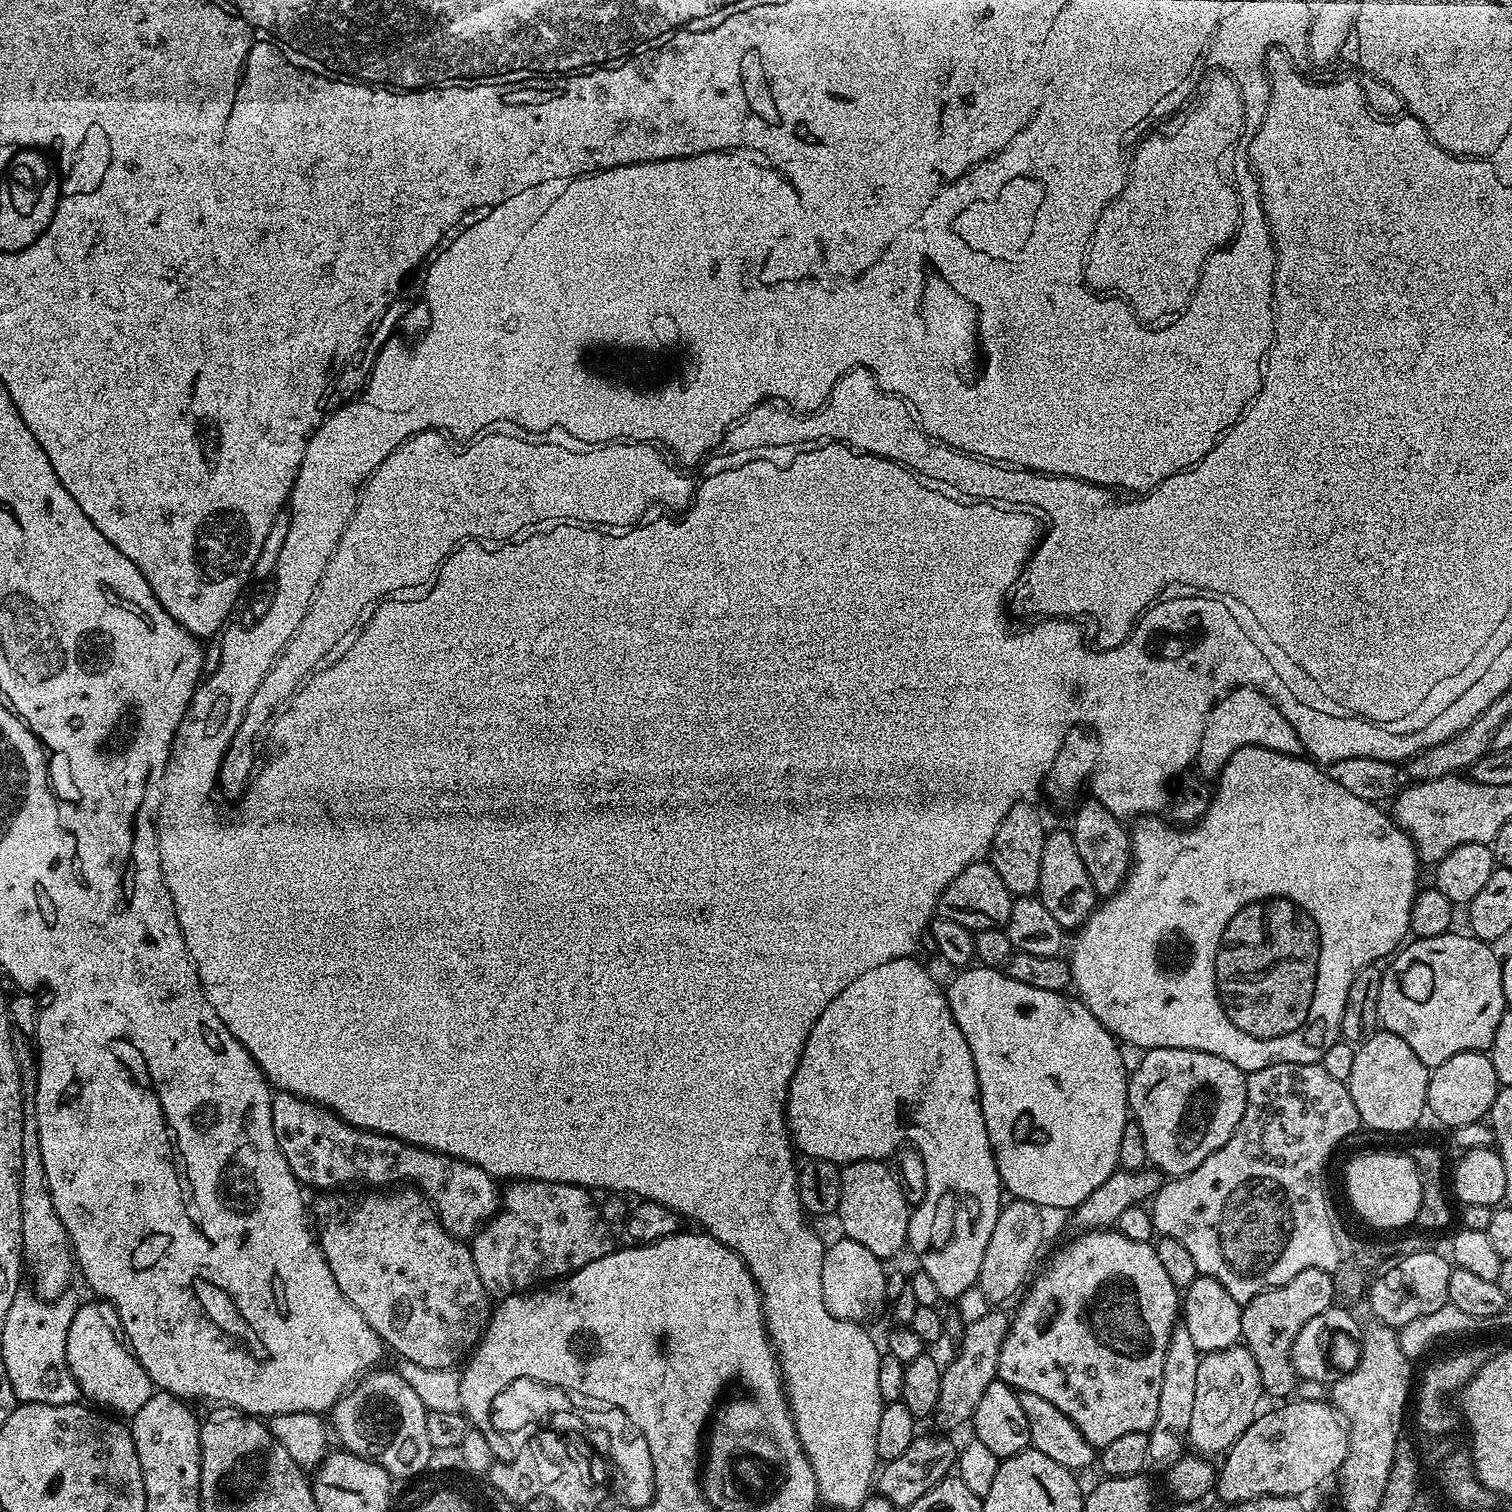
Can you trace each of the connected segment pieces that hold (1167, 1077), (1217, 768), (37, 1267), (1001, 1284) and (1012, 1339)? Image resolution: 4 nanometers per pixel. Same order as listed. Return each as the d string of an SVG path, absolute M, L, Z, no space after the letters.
M1150 1048L1142 1058L1138 1070L1128 1077L1128 1107L1131 1119L1142 1130L1142 1142L1146 1142L1148 1164L1168 1178L1185 1176L1196 1170L1234 1134L1242 1114L1246 1110L1246 1073L1218 1058L1218 1054L1206 1054L1189 1048Z
M1241 686L1217 701L1207 715L1194 761L1196 770L1204 779L1217 779L1230 755L1242 746L1262 746L1263 749L1274 750L1275 753L1287 756L1296 756L1296 750L1304 754L1304 748L1296 748L1296 740L1301 738L1294 726L1261 691L1251 686Z
M26 1158L20 1168L20 1209L25 1267L29 1274L32 1274L33 1291L42 1300L56 1300L69 1291L72 1272L74 1276L74 1256L68 1232L54 1210L46 1182L45 1167L39 1158Z
M1012 1198L1001 1207L998 1222L994 1222L994 1234L990 1234L990 1246L986 1246L986 1258L982 1258L978 1281L978 1292L992 1303L989 1305L1003 1305L1000 1304L1003 1300L1010 1299L1016 1291L1019 1293L1025 1287L1033 1271L1032 1263L1040 1252L1040 1243L1044 1240L1044 1216L1038 1205L1025 1200Z
M1088 1230L1077 1236L1080 1236L1077 1240L1072 1240L1065 1248L1058 1249L1053 1254L1052 1261L1040 1273L1039 1271L1035 1273L1036 1281L1034 1276L1031 1283L1027 1285L1023 1293L1024 1301L1021 1302L1016 1316L1014 1312L1011 1317L1008 1333L1000 1347L996 1374L999 1380L1015 1388L1017 1392L1038 1394L1046 1398L1046 1402L1058 1406L1058 1410L1062 1410L1062 1414L1066 1414L1066 1418L1070 1418L1070 1422L1074 1422L1074 1426L1082 1430L1082 1438L1086 1438L1086 1442L1090 1442L1093 1448L1099 1450L1110 1446L1110 1442L1115 1442L1125 1434L1148 1433L1154 1426L1154 1418L1158 1418L1158 1397L1162 1390L1162 1362L1166 1362L1166 1346L1170 1342L1173 1328L1178 1323L1182 1300L1174 1282L1170 1282L1170 1277L1166 1275L1162 1261L1151 1243L1134 1242L1126 1238L1126 1234L1115 1230Z

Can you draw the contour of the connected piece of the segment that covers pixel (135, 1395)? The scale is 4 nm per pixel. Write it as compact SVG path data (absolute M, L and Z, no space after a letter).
M92 1298L89 1304L77 1307L70 1334L66 1334L66 1362L74 1382L78 1382L81 1397L109 1413L131 1418L150 1402L154 1391L152 1379L127 1345L116 1307L106 1300Z

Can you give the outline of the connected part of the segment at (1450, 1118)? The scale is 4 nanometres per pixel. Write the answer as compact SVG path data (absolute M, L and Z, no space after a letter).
M1488 1052L1454 1054L1454 1058L1446 1058L1442 1066L1431 1069L1426 1108L1429 1113L1433 1112L1448 1130L1453 1130L1468 1123L1483 1121L1491 1113L1492 1103L1501 1087Z

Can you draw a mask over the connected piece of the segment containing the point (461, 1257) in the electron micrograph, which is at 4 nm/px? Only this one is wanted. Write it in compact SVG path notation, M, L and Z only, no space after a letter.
M396 1186L391 1190L372 1190L362 1196L364 1197L357 1202L353 1212L348 1212L345 1216L326 1217L324 1229L319 1229L318 1232L320 1248L330 1266L330 1274L334 1274L334 1282L338 1282L338 1290L342 1290L342 1294L346 1294L350 1306L354 1306L354 1310L358 1310L358 1314L362 1314L362 1318L366 1318L368 1325L380 1335L380 1339L384 1341L385 1345L389 1349L393 1348L400 1355L401 1361L417 1363L418 1366L429 1367L430 1370L455 1369L479 1344L480 1337L483 1336L490 1319L490 1297L486 1286L482 1286L482 1278L478 1278L478 1270L474 1266L471 1247L461 1237L452 1236L444 1229L440 1224L440 1219L436 1217L431 1201L415 1186Z

